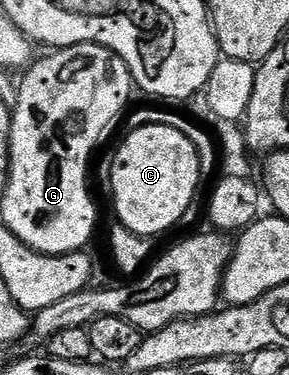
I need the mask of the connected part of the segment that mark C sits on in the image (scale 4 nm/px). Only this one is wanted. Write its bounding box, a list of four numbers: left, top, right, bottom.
[109,124,202,238]

